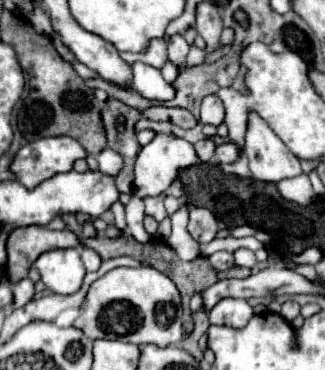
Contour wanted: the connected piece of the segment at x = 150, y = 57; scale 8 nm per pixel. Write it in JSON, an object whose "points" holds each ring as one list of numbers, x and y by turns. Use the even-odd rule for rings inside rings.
{"points":[[154,39,154,41,150,41,150,47,148,47,146,53,120,53,120,57,128,63,142,61,142,63,148,63,156,69,162,69,164,63,166,63,166,41]]}

